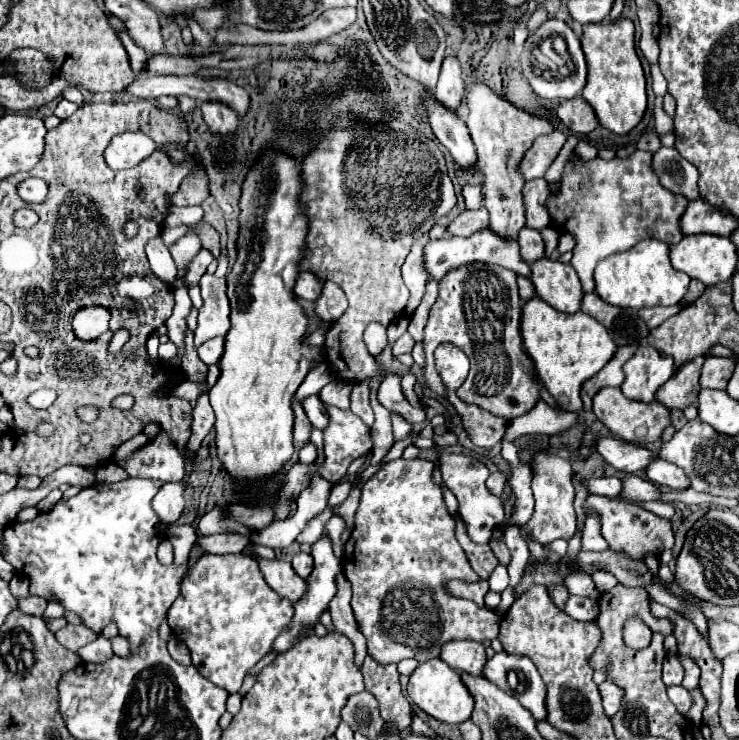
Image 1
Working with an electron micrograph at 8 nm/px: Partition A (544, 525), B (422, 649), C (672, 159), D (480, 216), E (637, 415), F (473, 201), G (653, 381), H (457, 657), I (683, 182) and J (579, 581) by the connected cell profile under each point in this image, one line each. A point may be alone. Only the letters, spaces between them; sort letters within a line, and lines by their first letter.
A
B
C I
D
E
F
G
H
J

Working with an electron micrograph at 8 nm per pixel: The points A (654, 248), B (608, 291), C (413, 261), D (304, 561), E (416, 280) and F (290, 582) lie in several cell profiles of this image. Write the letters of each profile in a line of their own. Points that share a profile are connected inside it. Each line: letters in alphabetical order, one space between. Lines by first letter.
A B
C E
D
F

